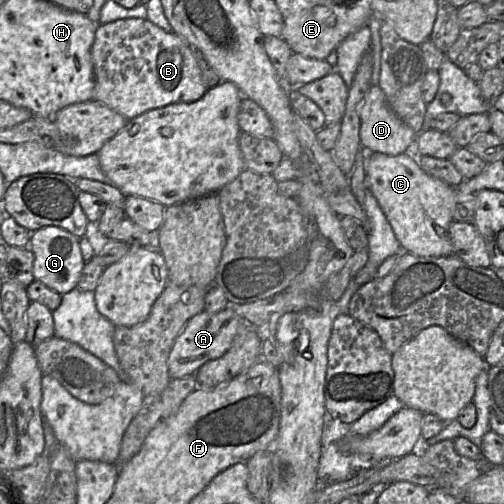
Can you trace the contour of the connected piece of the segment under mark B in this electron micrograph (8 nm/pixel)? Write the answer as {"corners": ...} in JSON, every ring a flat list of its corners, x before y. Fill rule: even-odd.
{"corners":[[125,18,98,24,92,45,94,66,93,99,131,120,144,112,179,102,194,102,208,90,195,58,195,49,174,32,167,32,151,21]]}

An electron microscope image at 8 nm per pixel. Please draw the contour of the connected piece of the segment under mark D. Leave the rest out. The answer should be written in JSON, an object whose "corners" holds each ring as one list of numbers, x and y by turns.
{"corners":[[379,85,366,93,360,120,361,146,369,153,396,156,413,151,417,133,390,109]]}

